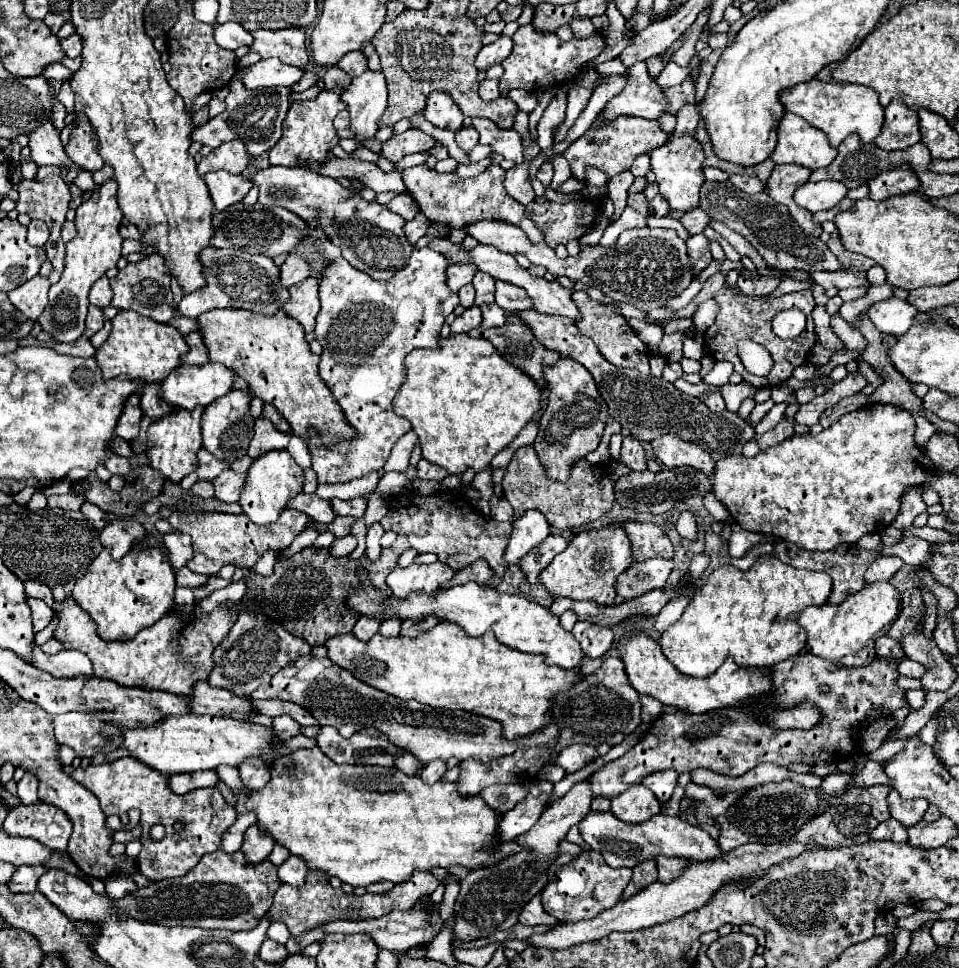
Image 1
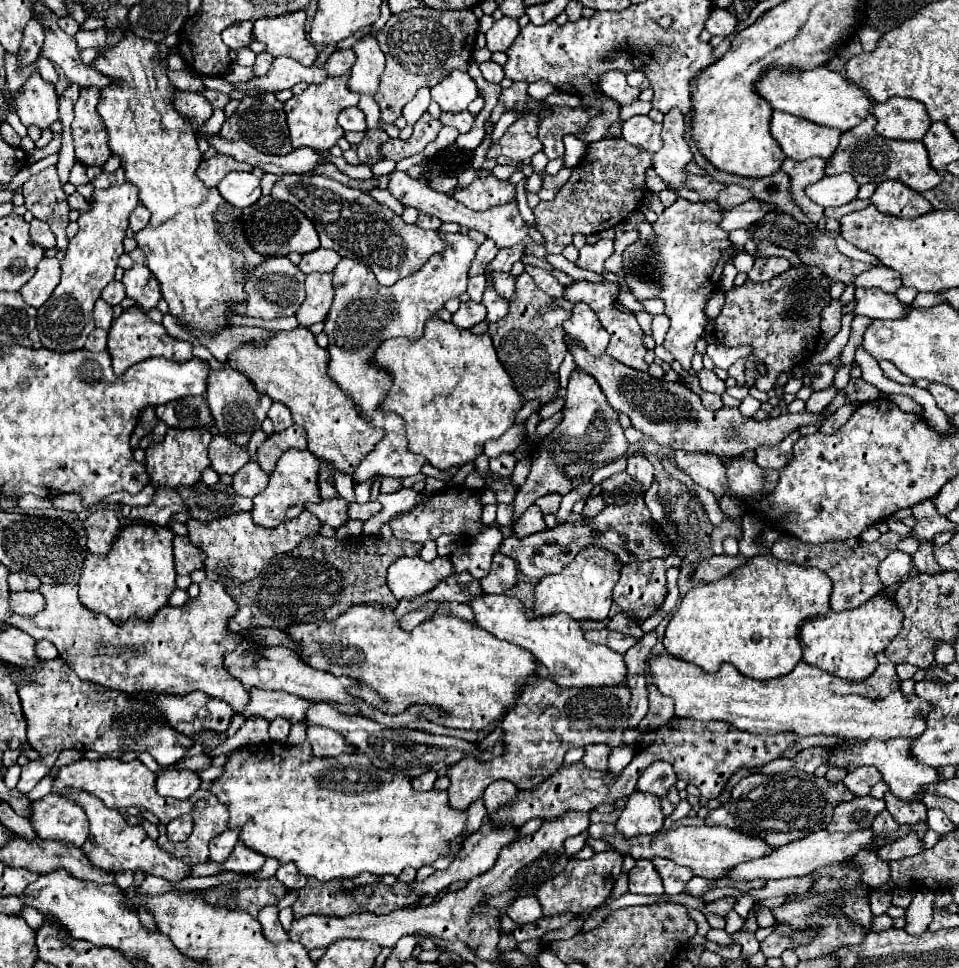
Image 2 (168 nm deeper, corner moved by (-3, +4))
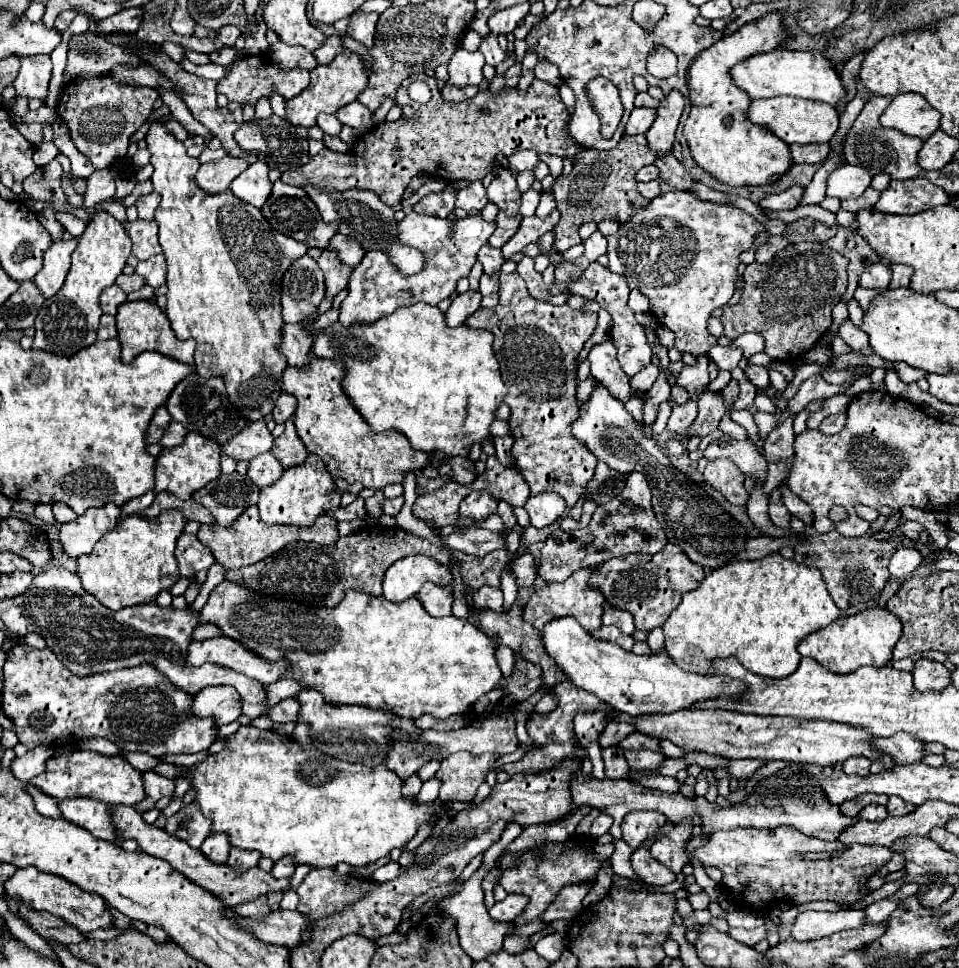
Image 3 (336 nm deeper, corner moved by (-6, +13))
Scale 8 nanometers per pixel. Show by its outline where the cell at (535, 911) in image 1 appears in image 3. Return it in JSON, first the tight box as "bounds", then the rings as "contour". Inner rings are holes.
{"bounds":[489,893,529,921],"contour":[[[509,893],[501,903],[495,903],[489,909],[489,915],[497,921],[515,921],[515,917],[523,913],[527,903],[529,903],[529,897],[519,895],[519,893]]]}

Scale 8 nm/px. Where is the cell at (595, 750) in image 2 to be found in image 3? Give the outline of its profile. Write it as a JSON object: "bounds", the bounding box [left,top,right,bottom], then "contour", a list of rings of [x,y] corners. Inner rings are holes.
{"bounds":[601,745,629,779],"contour":[[[619,745],[603,747],[601,755],[603,755],[603,761],[605,761],[605,775],[609,779],[621,779],[621,777],[627,775],[629,765],[627,765],[627,759],[625,759],[623,749]]]}

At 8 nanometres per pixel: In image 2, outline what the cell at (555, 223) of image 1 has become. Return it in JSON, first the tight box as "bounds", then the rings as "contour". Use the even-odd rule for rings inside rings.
{"bounds":[534,138,664,254],"contour":[[[622,138],[588,144],[584,160],[574,166],[568,182],[560,188],[556,198],[550,202],[540,202],[534,208],[536,224],[546,238],[548,254],[562,254],[564,246],[572,244],[572,236],[576,232],[590,236],[614,228],[636,212],[642,202],[650,202],[650,210],[660,214],[664,206],[658,202],[658,194],[650,194],[650,190],[644,186],[644,172],[650,166],[652,154],[624,142]]]}

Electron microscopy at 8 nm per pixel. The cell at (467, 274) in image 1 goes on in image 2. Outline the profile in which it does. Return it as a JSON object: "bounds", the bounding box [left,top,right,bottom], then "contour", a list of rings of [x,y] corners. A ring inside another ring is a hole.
{"bounds":[470,238,498,276],"contour":[[[488,238],[488,240],[478,248],[478,252],[476,252],[476,258],[474,258],[472,266],[470,266],[470,276],[484,272],[486,266],[488,266],[488,262],[490,262],[496,254],[498,254],[498,248],[496,248],[494,242]]]}

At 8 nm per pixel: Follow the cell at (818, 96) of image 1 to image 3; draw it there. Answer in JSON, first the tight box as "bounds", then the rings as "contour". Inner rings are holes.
{"bounds":[731,49,847,107],"contour":[[[775,49],[769,53],[753,55],[747,61],[737,63],[731,69],[731,75],[733,75],[735,85],[747,91],[751,99],[791,95],[791,97],[801,97],[801,99],[811,99],[811,101],[823,101],[823,103],[829,103],[831,107],[837,107],[847,97],[843,79],[835,71],[833,63],[817,51]]]}

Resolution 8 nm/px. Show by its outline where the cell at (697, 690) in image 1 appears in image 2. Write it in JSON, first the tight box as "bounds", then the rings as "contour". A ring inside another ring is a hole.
{"bounds":[650,652,932,740],"contour":[[[884,652],[878,654],[878,668],[870,678],[860,684],[846,684],[844,680],[814,668],[806,662],[800,662],[790,674],[774,680],[752,680],[740,674],[732,664],[722,664],[718,672],[704,672],[700,666],[684,662],[680,658],[662,654],[650,660],[652,680],[664,696],[674,698],[678,718],[692,718],[692,720],[720,720],[736,730],[744,730],[750,734],[778,734],[778,732],[792,732],[796,736],[812,736],[812,734],[826,734],[838,736],[844,740],[868,740],[868,738],[918,738],[926,730],[928,714],[932,712],[932,704],[918,698],[916,694],[902,694],[900,678],[896,676],[896,666],[886,658]]]}

